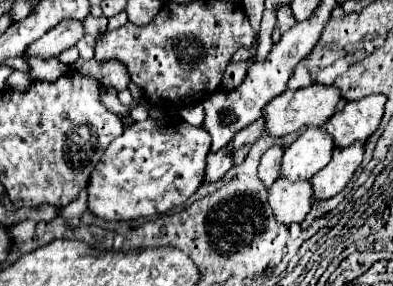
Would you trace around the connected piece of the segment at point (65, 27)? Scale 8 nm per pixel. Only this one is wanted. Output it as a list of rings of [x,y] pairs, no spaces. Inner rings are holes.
[[[60,21],[54,29],[50,29],[50,33],[34,41],[26,49],[26,55],[52,59],[52,57],[58,57],[64,49],[76,45],[82,37],[84,37],[82,21]]]

